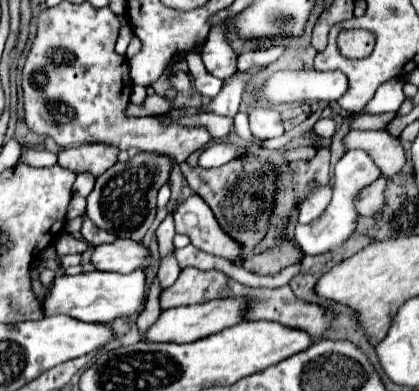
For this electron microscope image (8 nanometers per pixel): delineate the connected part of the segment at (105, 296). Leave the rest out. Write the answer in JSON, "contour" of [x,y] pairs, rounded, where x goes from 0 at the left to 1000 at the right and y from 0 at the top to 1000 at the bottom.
{"contour":[[[327,688],[308,703],[294,698],[246,698],[246,693],[217,693],[217,698],[189,698],[179,708],[169,703],[141,703],[126,719],[126,739],[107,760],[103,795],[107,806],[169,806],[193,821],[212,826],[260,826],[294,811],[317,811],[346,785],[346,698]]]}

